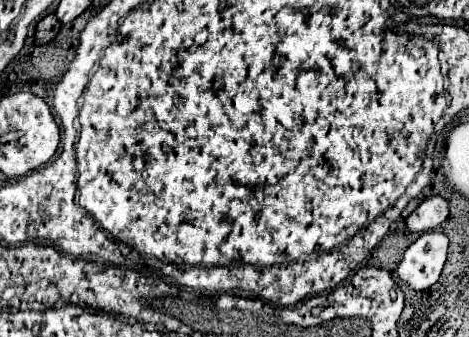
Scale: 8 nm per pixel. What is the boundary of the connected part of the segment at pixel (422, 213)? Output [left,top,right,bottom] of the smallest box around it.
[405,197,447,233]

